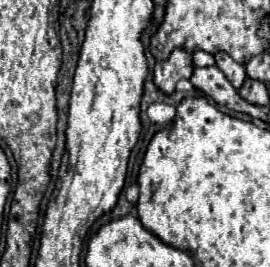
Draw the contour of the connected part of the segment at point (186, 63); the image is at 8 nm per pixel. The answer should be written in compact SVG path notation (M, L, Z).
M176 48L176 50L172 50L172 54L166 60L156 62L154 84L164 94L172 94L174 88L176 88L176 82L182 80L182 78L190 78L192 72L194 72L192 54L186 52L184 48Z

